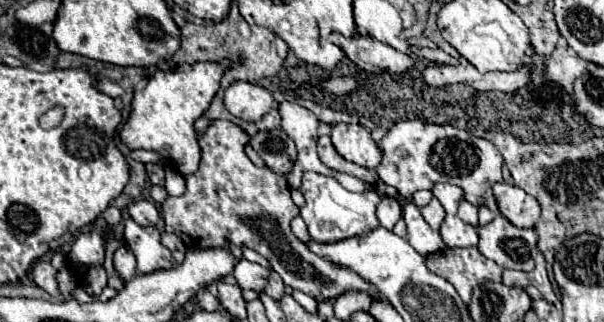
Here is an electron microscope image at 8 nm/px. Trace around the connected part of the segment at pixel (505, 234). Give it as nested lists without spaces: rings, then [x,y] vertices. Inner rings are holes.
[[[498,216],[488,226],[480,228],[478,250],[502,268],[530,272],[534,270],[534,254],[538,236],[534,230],[516,228],[504,216]]]

